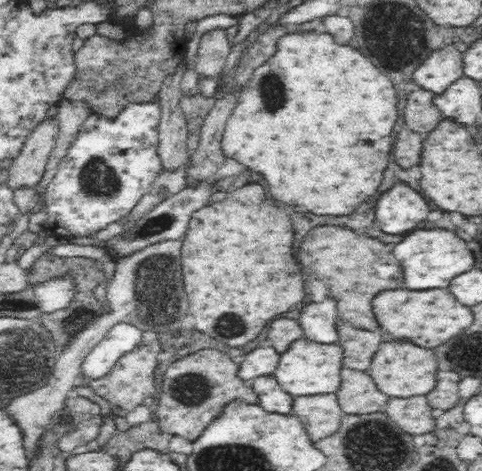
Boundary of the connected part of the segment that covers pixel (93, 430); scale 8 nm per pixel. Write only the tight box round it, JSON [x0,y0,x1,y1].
[60,395,106,453]

